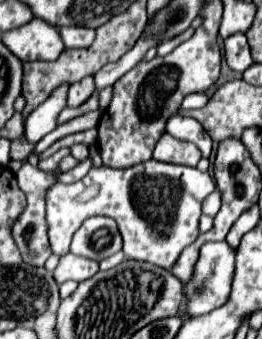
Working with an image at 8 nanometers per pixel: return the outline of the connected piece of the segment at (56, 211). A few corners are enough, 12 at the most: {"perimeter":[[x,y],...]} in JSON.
{"perimeter":[[147,160],[55,184],[49,242],[109,216],[127,258],[171,268],[215,190],[197,168]]}

